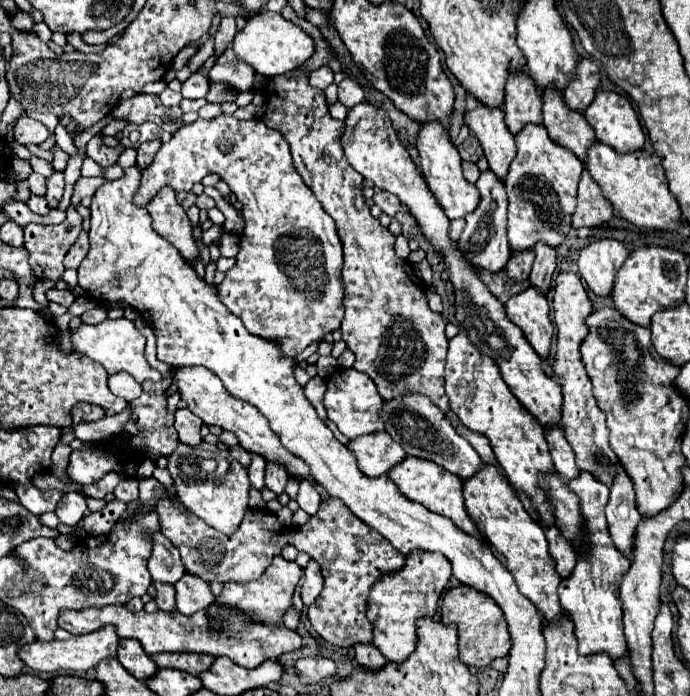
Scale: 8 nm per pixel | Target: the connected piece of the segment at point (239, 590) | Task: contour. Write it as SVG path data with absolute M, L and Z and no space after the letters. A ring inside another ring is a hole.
M276 555L260 579L248 583L224 583L224 589L218 595L218 603L238 607L248 617L252 615L252 619L260 619L266 623L280 623L284 611L292 605L292 595L298 579L300 579L300 565L296 561L286 561L282 555Z

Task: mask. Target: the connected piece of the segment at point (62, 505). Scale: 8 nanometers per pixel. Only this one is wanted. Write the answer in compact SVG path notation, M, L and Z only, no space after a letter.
M76 491L64 493L62 499L58 501L54 513L58 515L60 523L64 523L64 525L76 525L76 523L78 523L82 517L86 517L86 513L88 513L84 495L80 495L80 493L76 493Z

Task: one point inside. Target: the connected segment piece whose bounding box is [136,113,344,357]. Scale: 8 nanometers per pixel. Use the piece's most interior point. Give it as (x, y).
(285, 286)

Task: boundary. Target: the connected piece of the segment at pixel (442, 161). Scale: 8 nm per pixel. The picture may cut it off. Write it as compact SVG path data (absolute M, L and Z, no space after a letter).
M440 121L420 123L416 147L420 151L420 169L428 181L428 187L434 191L440 205L444 207L446 215L450 219L462 219L470 211L474 211L480 203L480 195L478 195L478 189L472 183L468 183L462 175L462 159L456 145L452 143L448 135L448 129Z

